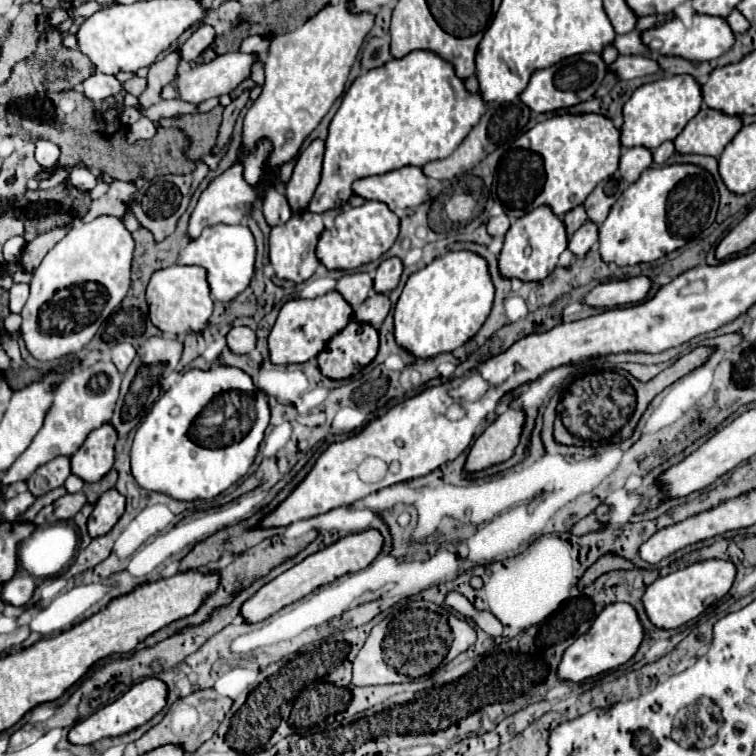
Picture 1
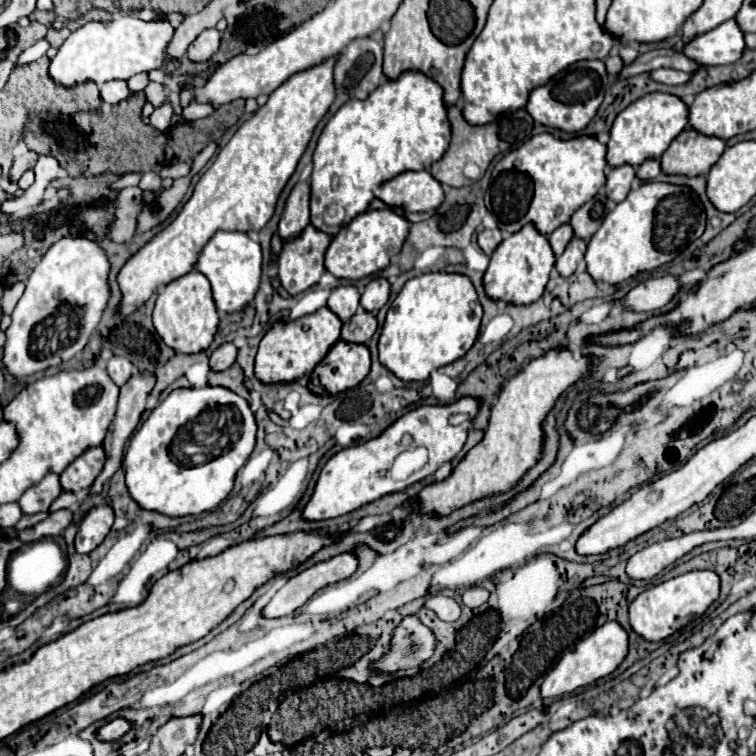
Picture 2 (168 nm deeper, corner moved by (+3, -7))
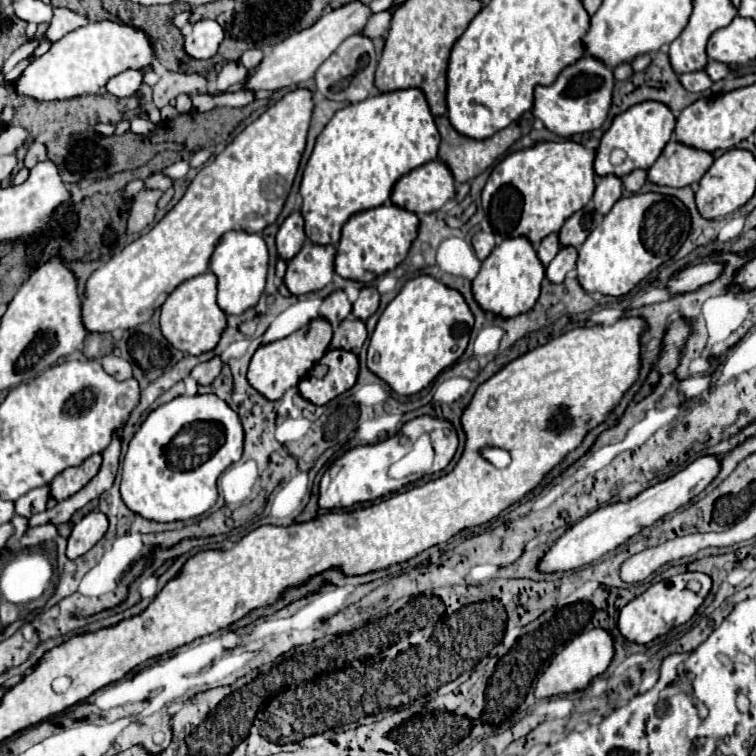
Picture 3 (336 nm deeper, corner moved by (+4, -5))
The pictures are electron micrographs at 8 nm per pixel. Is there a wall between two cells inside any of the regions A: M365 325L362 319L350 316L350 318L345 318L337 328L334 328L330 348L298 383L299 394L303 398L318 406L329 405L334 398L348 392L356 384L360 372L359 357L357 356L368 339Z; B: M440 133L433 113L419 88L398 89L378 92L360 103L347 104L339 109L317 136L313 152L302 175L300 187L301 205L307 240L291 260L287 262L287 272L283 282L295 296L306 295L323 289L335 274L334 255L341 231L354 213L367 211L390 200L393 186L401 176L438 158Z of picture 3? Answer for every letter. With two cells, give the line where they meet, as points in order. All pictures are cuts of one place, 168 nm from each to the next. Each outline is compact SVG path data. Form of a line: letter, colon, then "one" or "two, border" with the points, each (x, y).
A: two, border (330, 348), (345, 348), (353, 350), (357, 354)
B: two, border (307, 240), (312, 240), (318, 244), (330, 243), (335, 246)

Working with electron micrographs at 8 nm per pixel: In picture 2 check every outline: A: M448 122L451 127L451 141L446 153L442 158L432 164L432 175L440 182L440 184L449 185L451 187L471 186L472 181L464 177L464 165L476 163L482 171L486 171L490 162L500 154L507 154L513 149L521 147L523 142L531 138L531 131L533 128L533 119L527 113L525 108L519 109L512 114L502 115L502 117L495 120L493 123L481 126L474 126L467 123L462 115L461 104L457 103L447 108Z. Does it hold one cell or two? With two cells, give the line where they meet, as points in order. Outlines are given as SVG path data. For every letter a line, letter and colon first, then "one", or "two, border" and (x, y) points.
A: one

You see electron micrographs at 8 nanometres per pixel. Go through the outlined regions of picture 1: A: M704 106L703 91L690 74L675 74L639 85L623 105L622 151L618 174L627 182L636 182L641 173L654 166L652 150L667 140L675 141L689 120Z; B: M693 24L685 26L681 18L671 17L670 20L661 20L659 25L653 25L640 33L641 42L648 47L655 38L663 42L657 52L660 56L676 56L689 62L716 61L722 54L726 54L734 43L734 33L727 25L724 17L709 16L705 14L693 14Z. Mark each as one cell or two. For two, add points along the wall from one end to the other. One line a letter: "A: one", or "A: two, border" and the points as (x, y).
A: two, border (622, 147), (645, 145), (651, 150)
B: one

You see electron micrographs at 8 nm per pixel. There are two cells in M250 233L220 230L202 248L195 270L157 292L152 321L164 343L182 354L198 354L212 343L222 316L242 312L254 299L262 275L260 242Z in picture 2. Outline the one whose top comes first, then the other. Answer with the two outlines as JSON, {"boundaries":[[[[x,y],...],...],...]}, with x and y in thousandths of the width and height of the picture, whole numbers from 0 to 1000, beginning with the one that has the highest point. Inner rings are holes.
{"boundaries":[[[[291,304],[267,328],[258,357],[265,358],[279,374],[279,384],[287,413],[294,418],[307,418],[320,413],[336,396],[343,382],[347,364],[347,329],[344,320],[331,308]]],[[[257,357],[208,386],[201,425],[217,454],[241,468],[262,468],[280,454],[292,417],[286,410],[279,374],[265,358]]]]}

